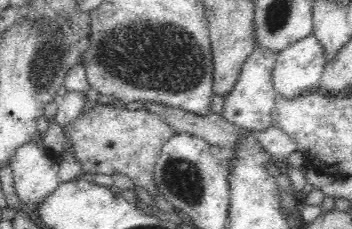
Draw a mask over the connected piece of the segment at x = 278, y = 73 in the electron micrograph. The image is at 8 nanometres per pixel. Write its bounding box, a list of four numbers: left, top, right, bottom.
[272,33,326,99]

